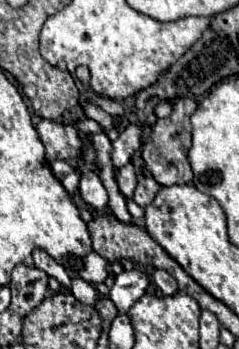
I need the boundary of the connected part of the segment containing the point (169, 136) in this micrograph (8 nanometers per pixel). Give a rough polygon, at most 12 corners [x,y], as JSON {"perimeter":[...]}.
{"perimeter":[[179,98],[143,142],[161,186],[191,184],[193,98]]}

